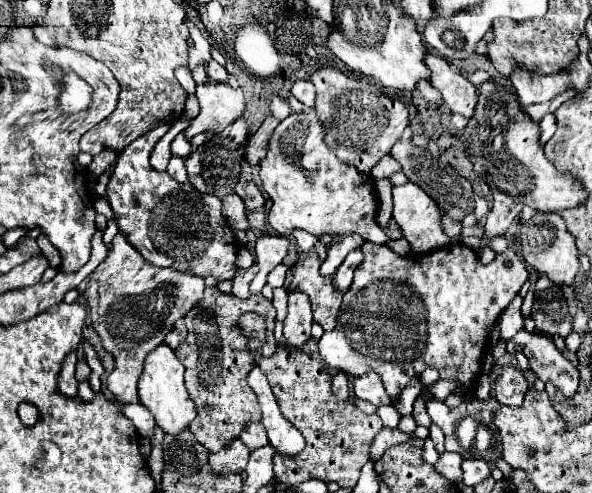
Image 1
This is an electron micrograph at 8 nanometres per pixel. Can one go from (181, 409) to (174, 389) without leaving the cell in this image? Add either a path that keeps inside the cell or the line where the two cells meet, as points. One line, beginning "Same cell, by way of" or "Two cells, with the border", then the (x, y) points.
Same cell, by way of (174, 399)

